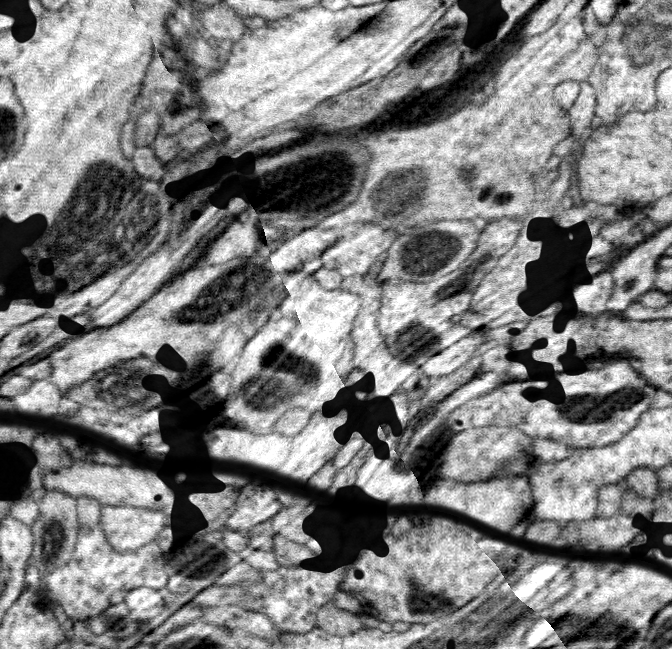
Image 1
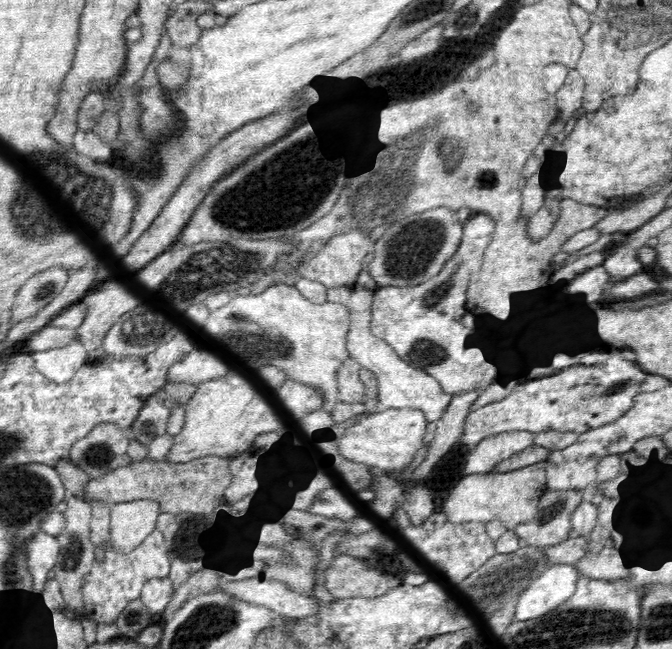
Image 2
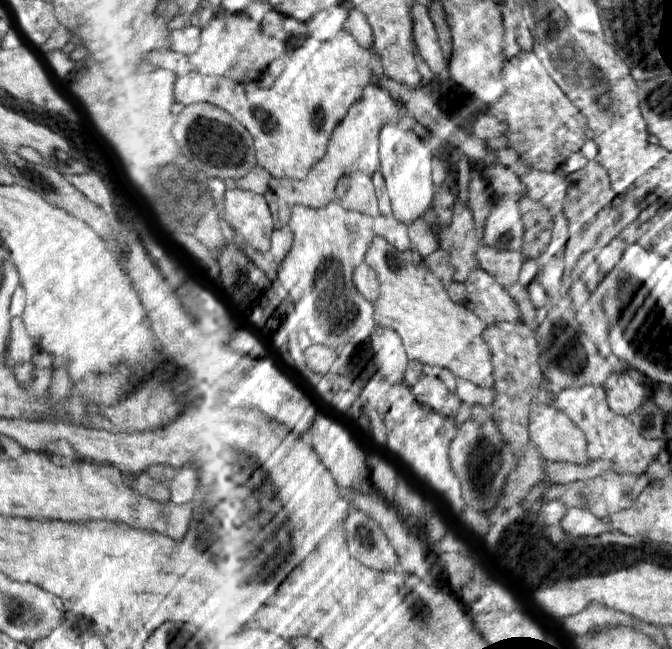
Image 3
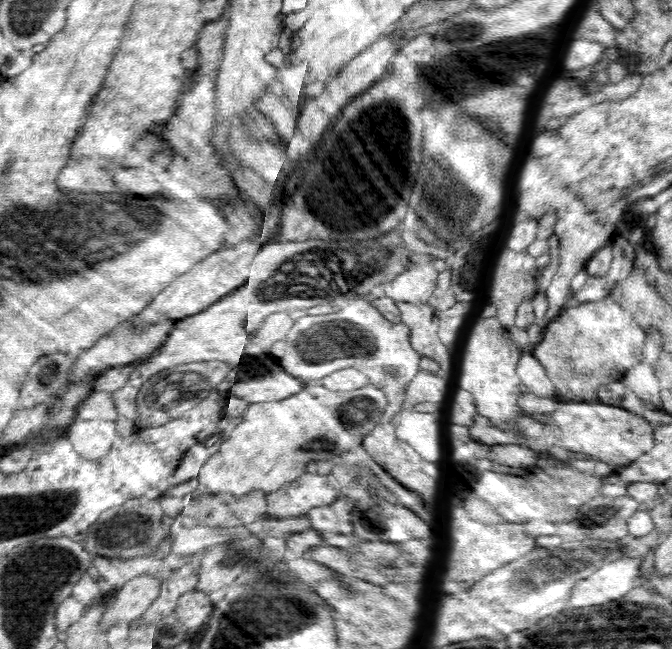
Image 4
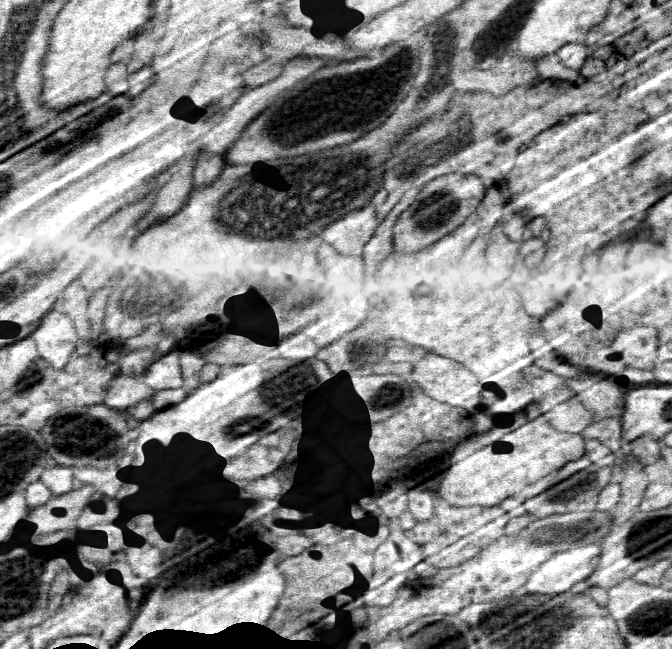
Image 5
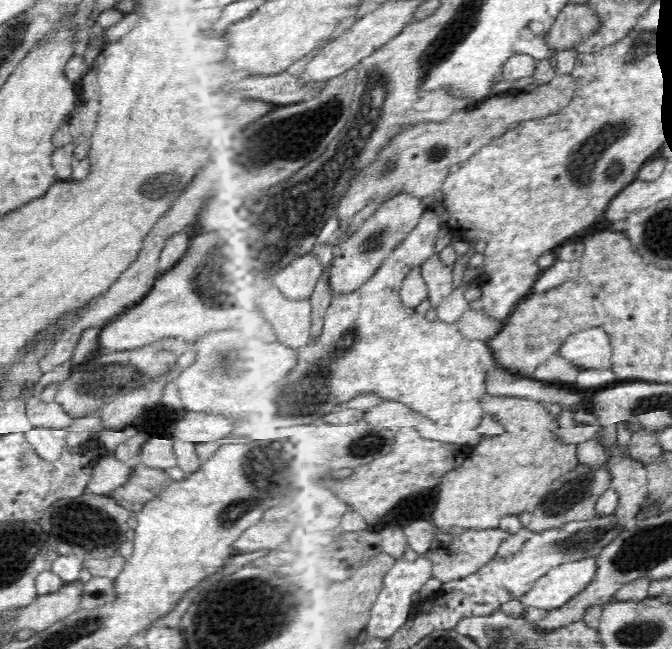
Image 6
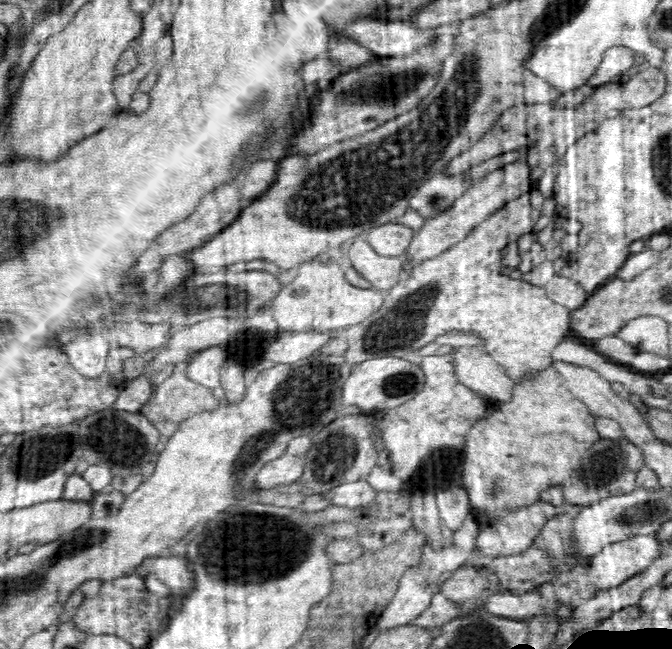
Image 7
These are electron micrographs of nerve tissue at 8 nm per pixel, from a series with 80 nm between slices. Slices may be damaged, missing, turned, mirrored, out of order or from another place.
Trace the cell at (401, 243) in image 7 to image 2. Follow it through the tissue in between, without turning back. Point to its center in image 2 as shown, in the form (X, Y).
(341, 262)

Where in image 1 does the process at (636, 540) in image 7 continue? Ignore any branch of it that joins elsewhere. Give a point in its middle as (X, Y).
(542, 587)

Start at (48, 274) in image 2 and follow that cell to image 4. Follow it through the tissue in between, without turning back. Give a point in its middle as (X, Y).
(47, 378)

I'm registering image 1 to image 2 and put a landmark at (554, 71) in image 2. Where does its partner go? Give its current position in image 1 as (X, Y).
(568, 89)

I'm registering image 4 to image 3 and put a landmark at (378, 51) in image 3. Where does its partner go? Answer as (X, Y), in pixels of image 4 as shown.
(502, 412)

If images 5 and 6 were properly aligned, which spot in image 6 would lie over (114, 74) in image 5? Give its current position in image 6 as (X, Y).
(59, 160)

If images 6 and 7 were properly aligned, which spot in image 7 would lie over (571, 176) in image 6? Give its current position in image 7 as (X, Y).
(660, 170)

